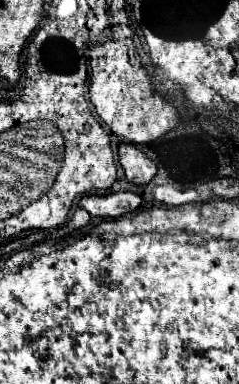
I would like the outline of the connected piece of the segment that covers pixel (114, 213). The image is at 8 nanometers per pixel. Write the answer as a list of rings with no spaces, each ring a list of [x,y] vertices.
[[[120,191],[120,193],[108,193],[108,195],[86,195],[80,199],[80,207],[86,209],[92,217],[102,219],[116,219],[122,215],[132,213],[138,209],[142,199],[136,193]]]

